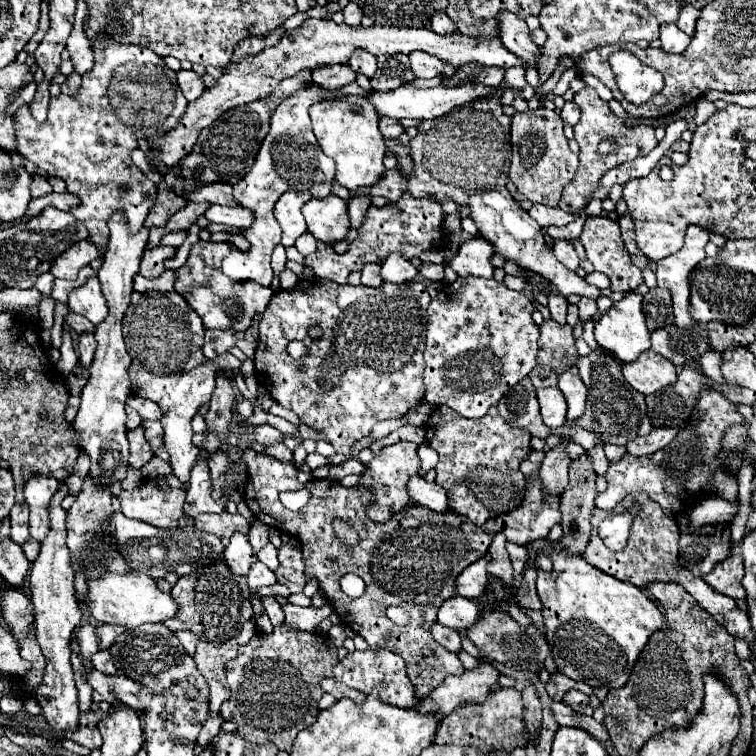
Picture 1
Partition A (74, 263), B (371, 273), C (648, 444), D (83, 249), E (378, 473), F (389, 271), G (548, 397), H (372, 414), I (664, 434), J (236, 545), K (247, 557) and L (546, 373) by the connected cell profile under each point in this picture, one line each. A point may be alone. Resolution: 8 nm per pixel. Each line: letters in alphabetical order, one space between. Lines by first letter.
A D
B
C I
E
F
G
H
J K
L

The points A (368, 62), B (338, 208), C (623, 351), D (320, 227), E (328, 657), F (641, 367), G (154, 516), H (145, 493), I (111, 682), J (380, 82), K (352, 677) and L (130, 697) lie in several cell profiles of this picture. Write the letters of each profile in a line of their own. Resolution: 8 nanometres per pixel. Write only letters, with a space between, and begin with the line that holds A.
A
B D
C
E
F
G H
I L
J
K

